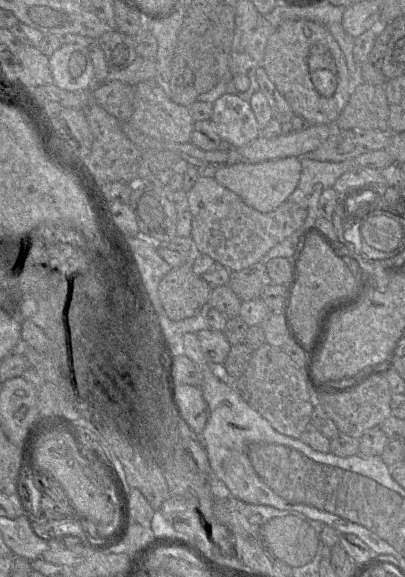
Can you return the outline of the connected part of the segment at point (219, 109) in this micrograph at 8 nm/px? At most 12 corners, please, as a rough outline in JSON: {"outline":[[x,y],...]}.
{"outline":[[224,94],[210,121],[225,146],[261,135],[248,101]]}

